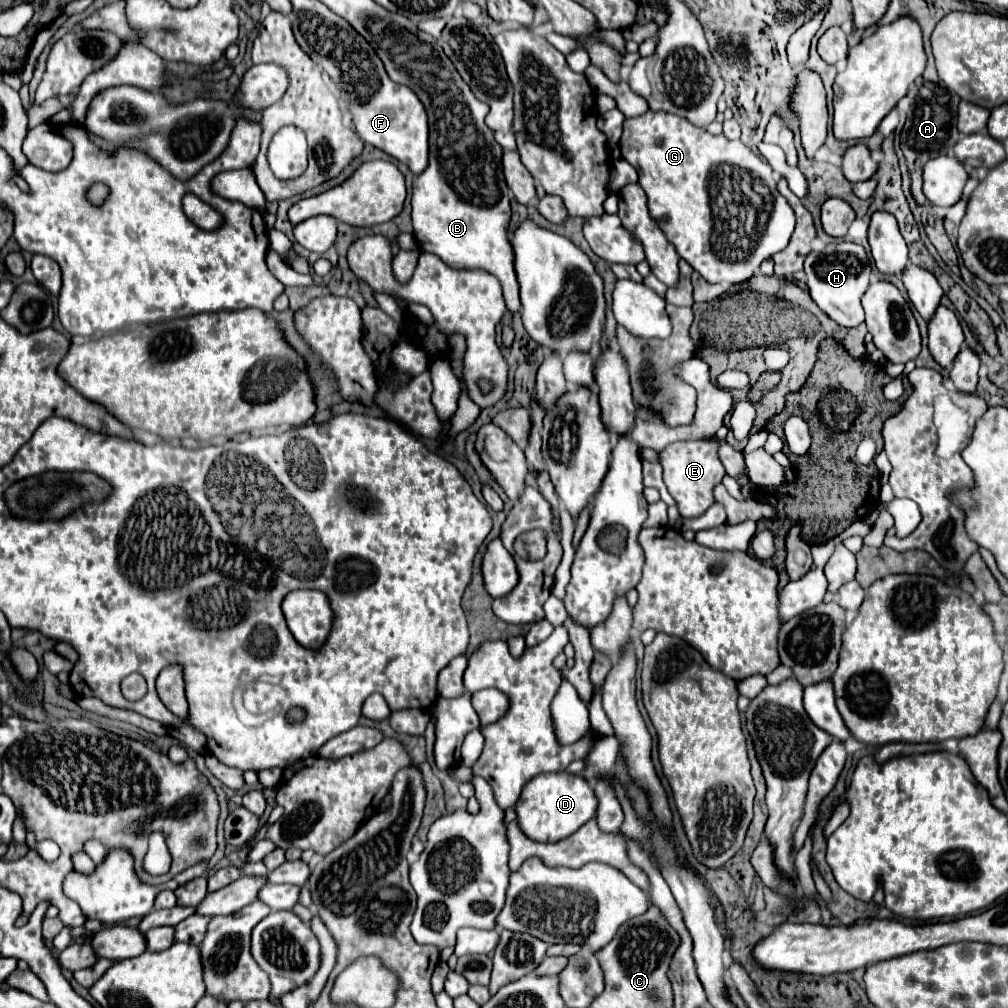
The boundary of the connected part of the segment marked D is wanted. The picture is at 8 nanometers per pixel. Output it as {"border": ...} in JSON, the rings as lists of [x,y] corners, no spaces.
{"border":[[[543,773],[531,779],[531,783],[525,785],[519,803],[515,803],[517,821],[521,831],[539,843],[555,843],[569,835],[573,835],[583,823],[595,817],[599,801],[595,799],[595,791],[591,783],[573,773]]]}

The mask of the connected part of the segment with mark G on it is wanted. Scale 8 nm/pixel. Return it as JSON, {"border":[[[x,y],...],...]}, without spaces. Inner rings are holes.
{"border":[[[647,111],[639,117],[625,119],[619,145],[623,159],[639,173],[639,185],[649,199],[649,215],[657,221],[667,241],[673,243],[677,255],[701,273],[707,283],[721,283],[729,287],[745,283],[755,275],[765,259],[787,247],[795,229],[793,209],[777,191],[773,169],[739,139],[731,141],[725,135],[711,135],[709,131],[687,123],[687,119],[679,115]],[[735,171],[745,171],[745,195],[735,183]]]}

